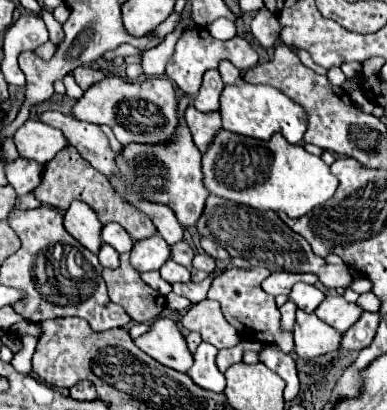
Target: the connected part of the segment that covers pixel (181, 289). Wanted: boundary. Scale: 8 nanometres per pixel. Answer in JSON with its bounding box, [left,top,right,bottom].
[173,275,213,303]

